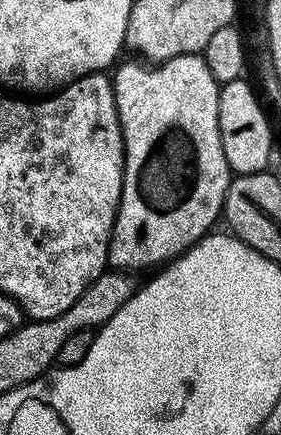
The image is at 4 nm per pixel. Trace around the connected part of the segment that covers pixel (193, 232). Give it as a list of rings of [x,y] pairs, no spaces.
[[[196,53],[179,55],[160,63],[142,63],[140,60],[129,61],[126,65],[116,66],[117,74],[112,74],[113,94],[115,95],[115,107],[117,108],[118,123],[121,125],[123,147],[125,148],[125,170],[123,171],[123,187],[119,207],[115,215],[115,223],[109,240],[109,265],[117,271],[134,271],[133,269],[149,269],[152,265],[164,266],[166,263],[186,253],[193,245],[196,245],[202,237],[210,232],[209,229],[222,216],[225,208],[225,196],[229,190],[231,170],[227,163],[227,155],[223,155],[223,143],[219,135],[219,95],[221,85],[211,75],[204,56]]]

